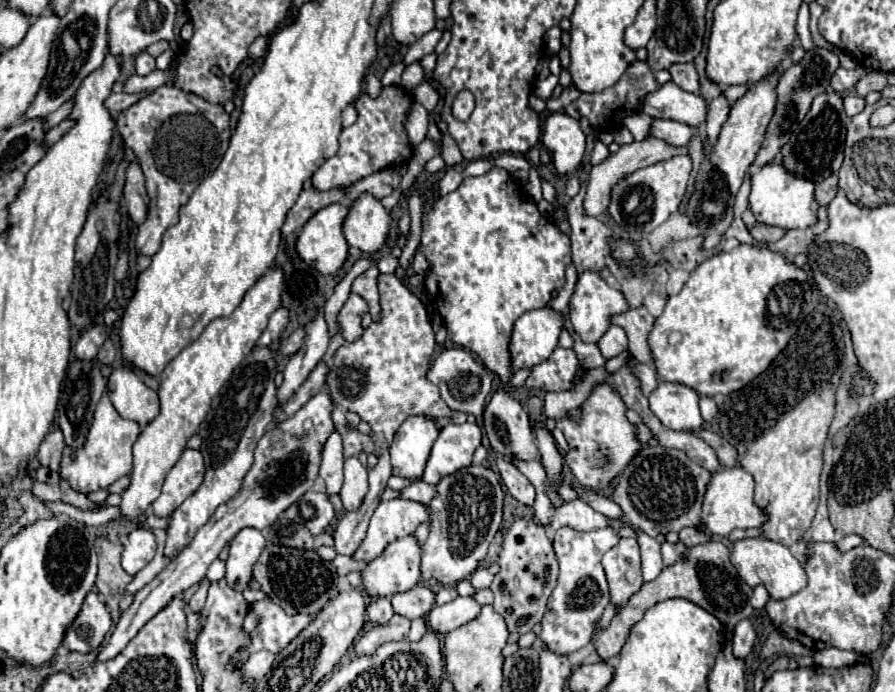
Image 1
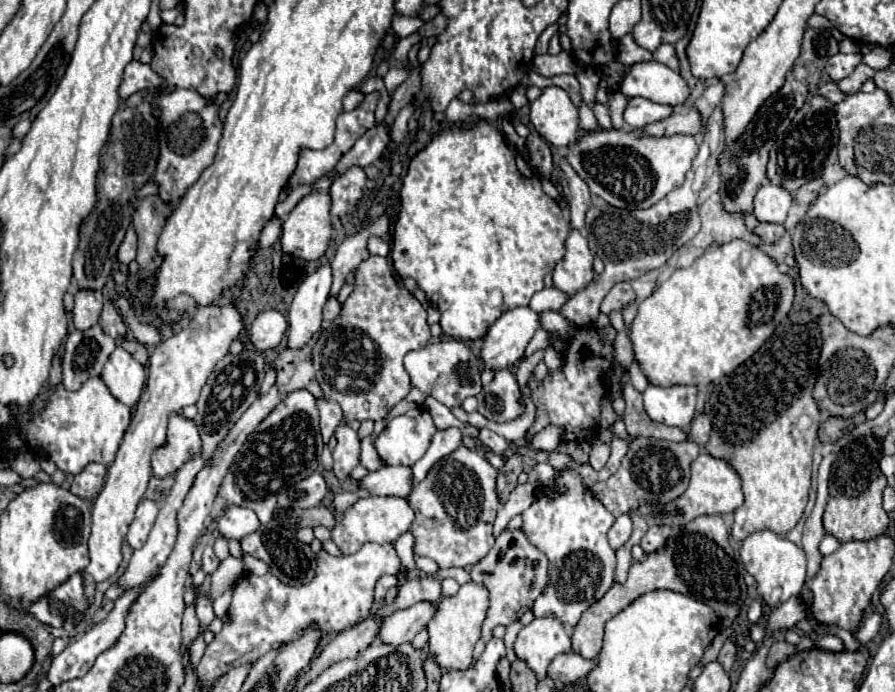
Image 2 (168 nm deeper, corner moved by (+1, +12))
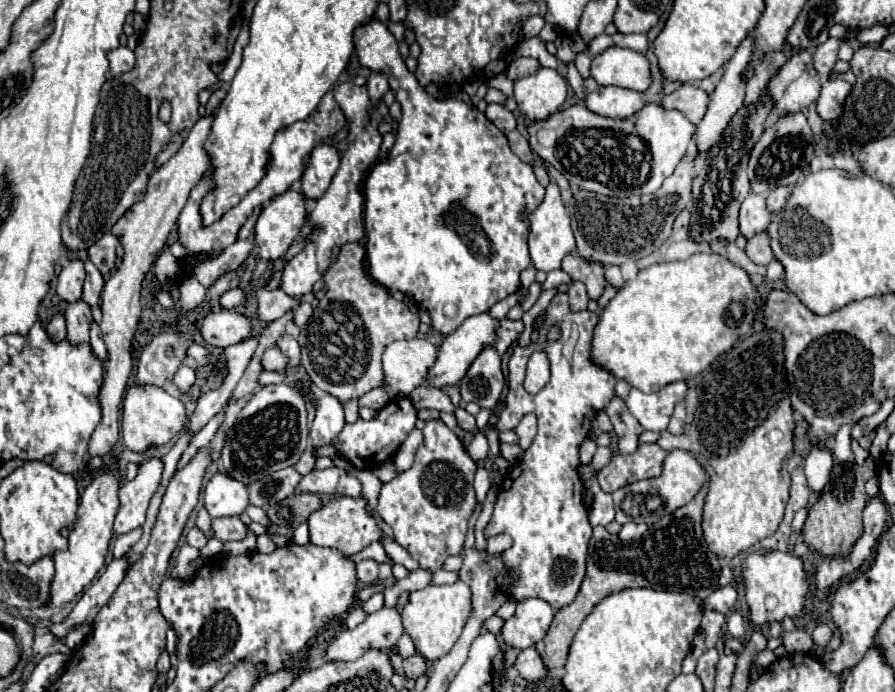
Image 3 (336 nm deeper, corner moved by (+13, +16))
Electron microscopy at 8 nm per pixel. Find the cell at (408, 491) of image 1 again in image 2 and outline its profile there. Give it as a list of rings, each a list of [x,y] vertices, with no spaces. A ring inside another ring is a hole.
[[[385,466],[377,472],[369,472],[361,486],[375,496],[403,496],[407,498],[413,490],[413,472],[407,466]]]

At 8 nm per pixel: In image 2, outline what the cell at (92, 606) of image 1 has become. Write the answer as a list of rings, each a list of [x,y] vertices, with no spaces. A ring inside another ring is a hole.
[[[75,574],[65,584],[49,592],[45,598],[31,604],[29,612],[43,624],[63,628],[67,620],[71,626],[79,624],[85,618],[87,608],[89,602],[83,594],[83,576]]]

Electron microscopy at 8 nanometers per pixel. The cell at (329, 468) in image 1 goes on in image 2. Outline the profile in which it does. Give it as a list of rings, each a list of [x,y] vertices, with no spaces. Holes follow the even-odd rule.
[[[317,400],[317,408],[321,412],[321,434],[323,434],[323,442],[329,442],[329,438],[333,436],[333,428],[337,428],[337,424],[341,422],[341,406],[337,402],[331,400]]]

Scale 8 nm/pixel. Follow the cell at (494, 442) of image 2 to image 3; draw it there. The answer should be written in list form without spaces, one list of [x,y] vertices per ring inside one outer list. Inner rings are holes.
[[[455,408],[455,418],[457,418],[457,424],[459,424],[459,428],[461,430],[465,430],[465,432],[473,432],[475,428],[477,428],[477,424],[475,424],[475,418],[467,412],[467,410],[463,410],[463,408]]]

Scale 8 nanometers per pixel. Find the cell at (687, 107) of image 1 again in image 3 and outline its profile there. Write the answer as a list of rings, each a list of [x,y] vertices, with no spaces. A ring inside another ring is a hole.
[[[609,46],[591,62],[591,78],[601,86],[621,86],[643,92],[649,86],[649,62],[641,52]]]

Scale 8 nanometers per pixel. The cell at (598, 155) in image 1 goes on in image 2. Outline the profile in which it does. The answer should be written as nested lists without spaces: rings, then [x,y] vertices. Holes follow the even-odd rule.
[[[583,104],[581,110],[579,110],[579,118],[581,118],[581,130],[583,130],[583,132],[595,132],[595,130],[599,128],[595,114],[593,114],[585,104]]]

